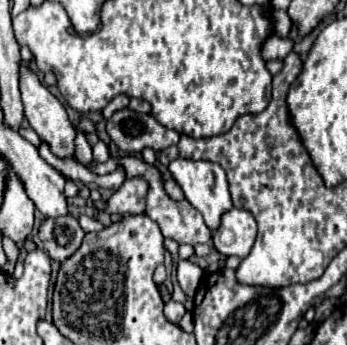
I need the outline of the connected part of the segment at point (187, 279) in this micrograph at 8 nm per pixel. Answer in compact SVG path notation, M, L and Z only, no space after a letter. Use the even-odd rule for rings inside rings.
M179 259L175 277L177 277L179 287L187 293L187 297L195 297L195 291L199 287L203 275L205 275L205 271L197 263L193 263L189 259Z

